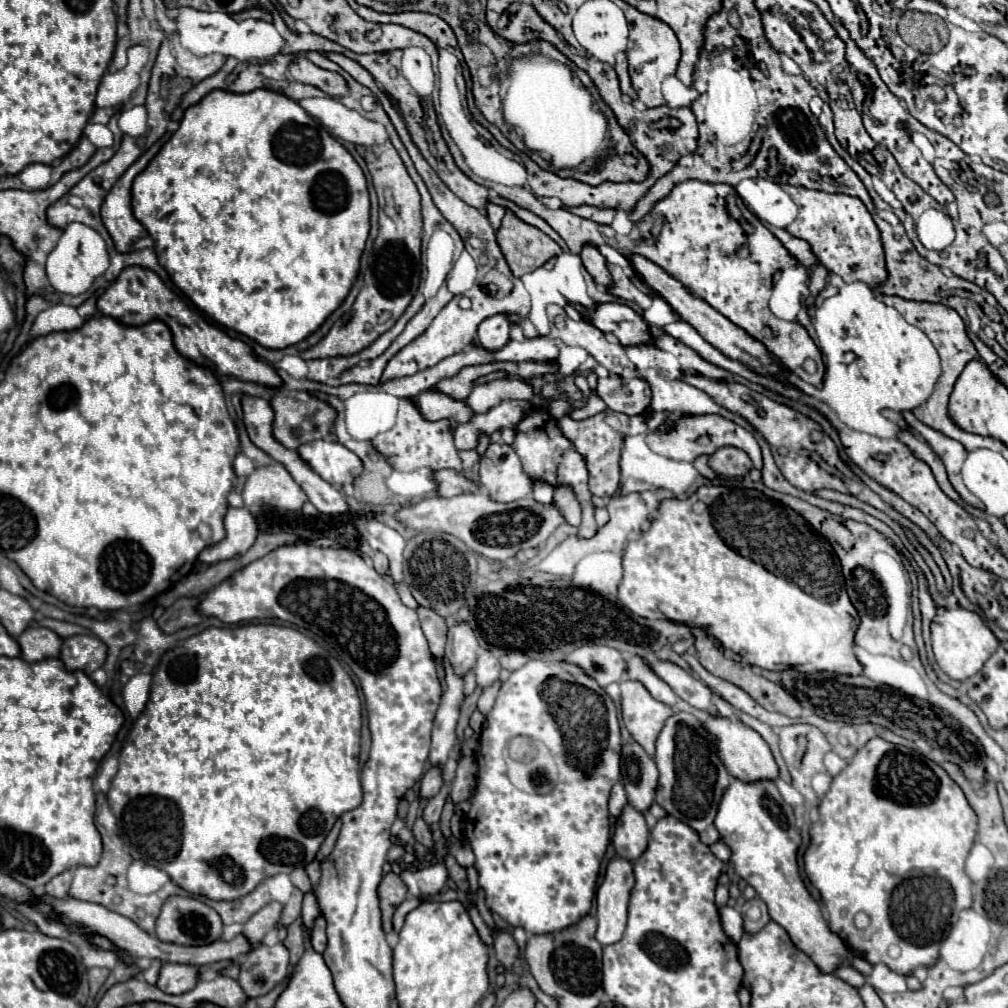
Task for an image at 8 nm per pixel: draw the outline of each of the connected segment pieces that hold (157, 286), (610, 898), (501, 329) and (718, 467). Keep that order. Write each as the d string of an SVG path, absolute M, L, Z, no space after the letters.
M141 266L125 268L119 274L119 278L97 300L97 308L105 316L111 316L127 326L141 326L149 320L165 322L173 334L173 342L179 354L183 358L189 358L191 362L197 362L197 366L205 366L213 370L215 376L229 376L241 382L251 382L251 384L271 386L271 388L277 388L283 384L277 370L271 364L259 360L249 344L241 340L233 340L223 330L209 324L199 312L189 308L175 292L171 292L153 270L147 270Z
M613 858L607 866L605 880L597 890L597 942L605 948L621 940L627 926L629 894L635 886L633 866L623 858Z
M507 314L489 316L481 322L481 326L477 330L477 340L487 350L499 350L507 344L511 326L513 326L513 322L509 320Z
M721 448L715 454L711 454L709 458L709 466L721 474L721 476L747 476L749 470L753 468L753 464L749 462L749 456L743 450L737 448Z

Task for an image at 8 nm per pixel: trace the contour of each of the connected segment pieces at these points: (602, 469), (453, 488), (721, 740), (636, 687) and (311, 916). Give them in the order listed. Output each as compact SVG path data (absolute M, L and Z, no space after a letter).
M605 410L589 420L561 418L559 428L567 438L573 440L577 450L587 458L591 494L601 496L605 500L609 500L619 490L619 454L621 454L623 438L647 432L647 424L643 422L643 416L623 416L613 410Z
M435 470L433 478L437 482L437 494L439 496L459 496L459 494L479 490L479 486L475 486L471 480L457 474L455 470Z
M711 714L705 716L701 726L705 726L705 730L709 730L713 738L717 738L717 756L721 758L721 762L725 764L731 776L747 780L747 782L761 780L761 778L769 778L769 780L777 778L779 770L777 770L775 758L767 742L753 728L745 726L741 720L729 720L725 716L711 716Z
M635 680L621 682L621 694L625 726L631 732L631 738L653 758L657 734L661 732L661 726L665 726L665 718L673 716L673 710L663 702L657 702L645 686Z
M307 892L305 898L303 898L303 924L307 928L311 928L315 924L319 916L319 906L317 906L317 898L313 892Z

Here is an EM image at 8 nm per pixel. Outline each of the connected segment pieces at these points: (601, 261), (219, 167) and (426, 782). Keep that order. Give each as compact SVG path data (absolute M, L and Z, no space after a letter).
M585 244L583 246L581 260L583 260L583 266L595 278L597 284L601 284L601 286L609 286L611 284L611 276L607 272L607 260L601 256L601 252L593 244Z
M263 88L249 94L213 90L197 106L191 106L183 116L179 130L135 178L133 214L153 238L159 264L169 272L173 284L213 322L231 328L265 348L287 348L305 340L343 304L357 278L359 258L369 236L369 192L359 164L335 138L329 136L329 132L315 118L305 114L305 110L295 100Z
M429 768L427 774L421 778L421 786L419 786L419 798L433 798L443 786L443 778L441 778L441 770L439 768Z

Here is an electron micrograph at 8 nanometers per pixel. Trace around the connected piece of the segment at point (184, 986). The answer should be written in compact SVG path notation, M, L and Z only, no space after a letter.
M163 964L157 976L157 988L165 994L185 994L197 984L197 968L185 964Z

